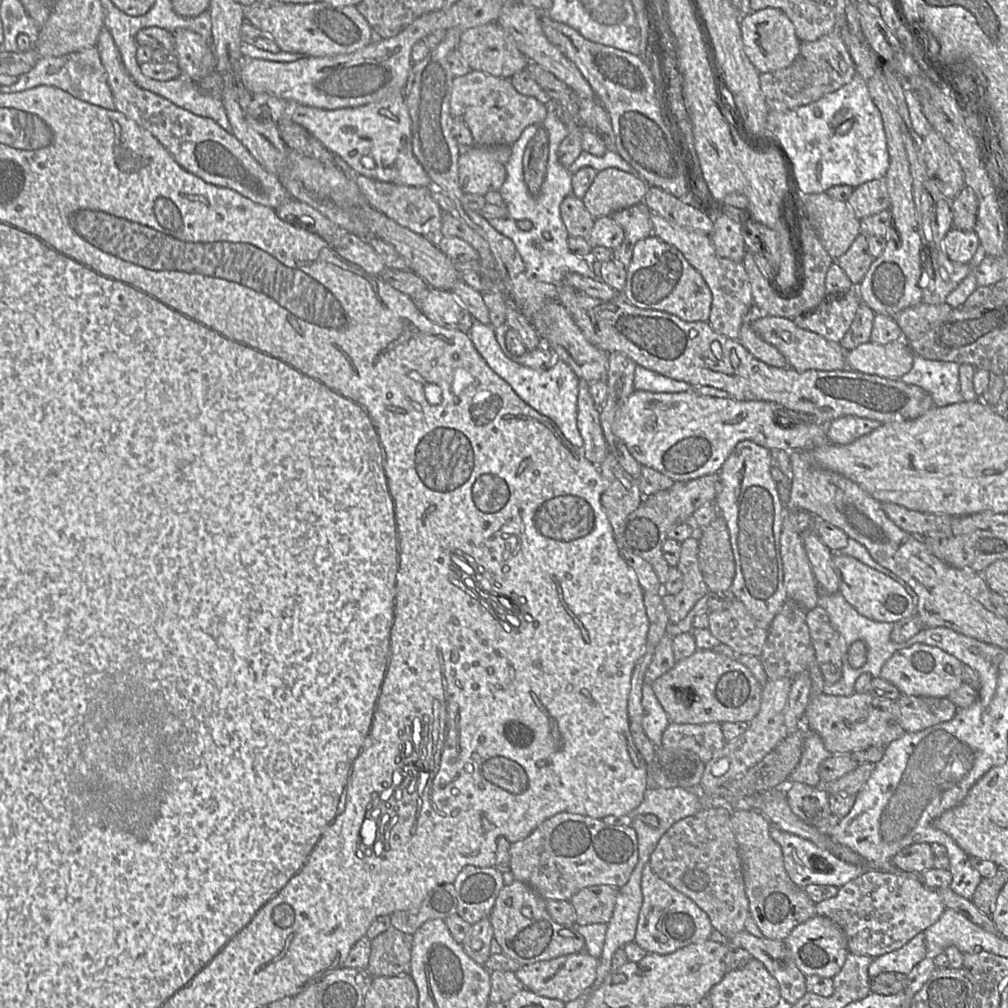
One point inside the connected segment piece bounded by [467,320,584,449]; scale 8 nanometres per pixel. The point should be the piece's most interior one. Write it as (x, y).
(553, 392)

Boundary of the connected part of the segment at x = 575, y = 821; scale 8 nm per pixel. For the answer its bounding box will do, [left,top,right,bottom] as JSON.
[510,812,638,901]

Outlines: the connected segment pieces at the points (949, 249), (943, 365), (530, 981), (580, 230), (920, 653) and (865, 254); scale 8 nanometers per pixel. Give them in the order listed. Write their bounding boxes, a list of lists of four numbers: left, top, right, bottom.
[[942,229,980,263],[900,355,965,406],[515,952,599,1004],[560,194,595,240],[880,643,963,698],[834,233,874,285]]

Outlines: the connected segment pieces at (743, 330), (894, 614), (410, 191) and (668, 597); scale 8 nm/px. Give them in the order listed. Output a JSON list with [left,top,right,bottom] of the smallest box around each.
[[738,310,788,368],[832,552,916,623],[355,175,443,236],[662,536,709,623]]

